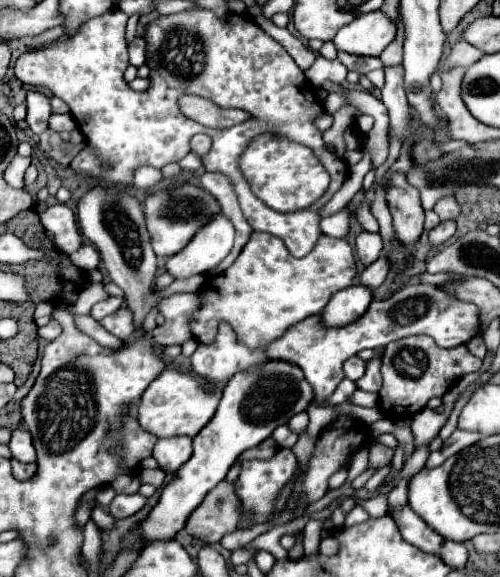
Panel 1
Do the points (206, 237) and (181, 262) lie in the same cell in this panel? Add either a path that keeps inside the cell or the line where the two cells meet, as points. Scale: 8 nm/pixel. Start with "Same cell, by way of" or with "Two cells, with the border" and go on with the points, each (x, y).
Same cell, by way of (196, 253)

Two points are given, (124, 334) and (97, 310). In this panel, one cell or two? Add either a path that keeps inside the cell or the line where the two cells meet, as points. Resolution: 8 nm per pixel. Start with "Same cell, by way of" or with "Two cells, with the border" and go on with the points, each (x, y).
Two cells, with the border (97, 320), (103, 319), (104, 317), (107, 317), (108, 315), (111, 315), (112, 313), (118, 311), (120, 307), (125, 306)

